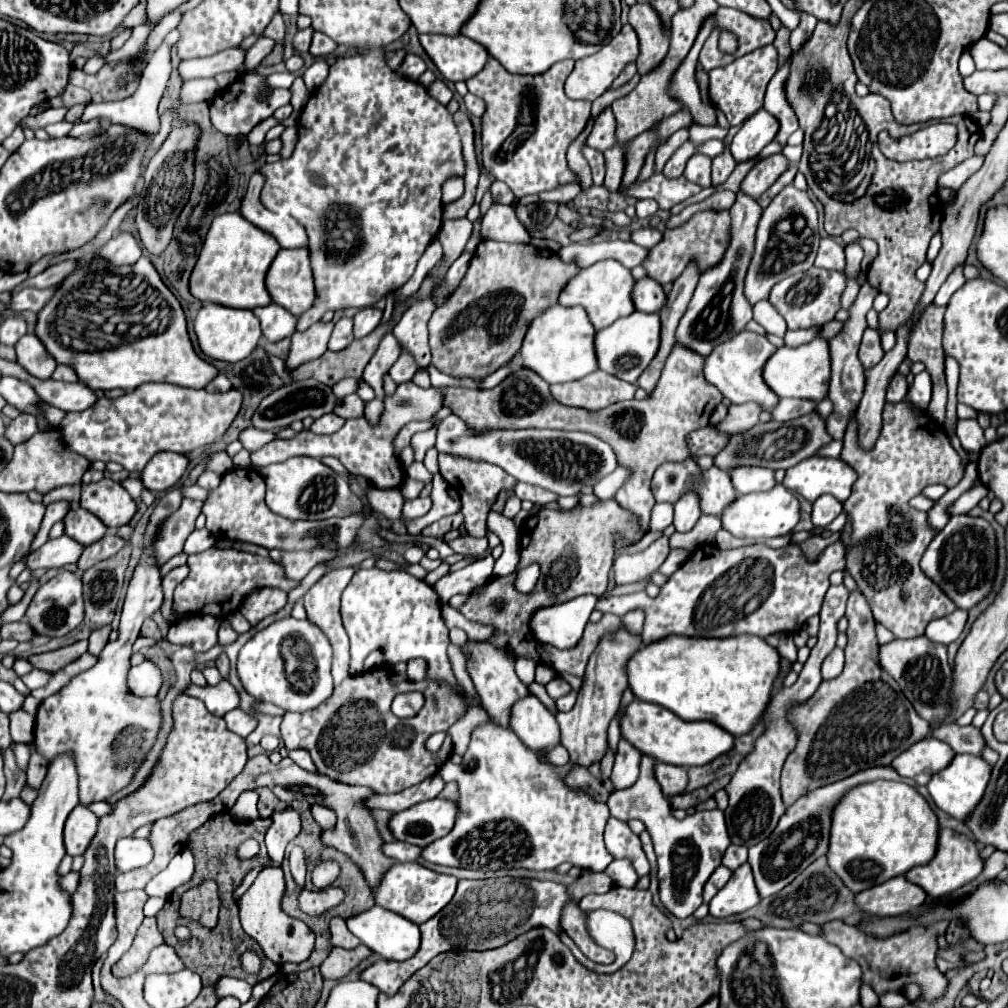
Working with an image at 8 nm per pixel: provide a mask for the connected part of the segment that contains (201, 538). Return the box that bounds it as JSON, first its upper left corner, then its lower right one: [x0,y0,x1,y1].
[185,529,215,555]

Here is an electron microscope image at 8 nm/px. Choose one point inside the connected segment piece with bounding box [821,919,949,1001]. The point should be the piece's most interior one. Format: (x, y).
(891, 965)

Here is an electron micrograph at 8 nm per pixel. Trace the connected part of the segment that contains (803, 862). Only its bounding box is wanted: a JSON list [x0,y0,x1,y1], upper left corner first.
[749,765,916,899]

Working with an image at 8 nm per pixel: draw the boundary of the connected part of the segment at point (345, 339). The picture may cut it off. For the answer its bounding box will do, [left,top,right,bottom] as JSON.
[329,317,355,351]

